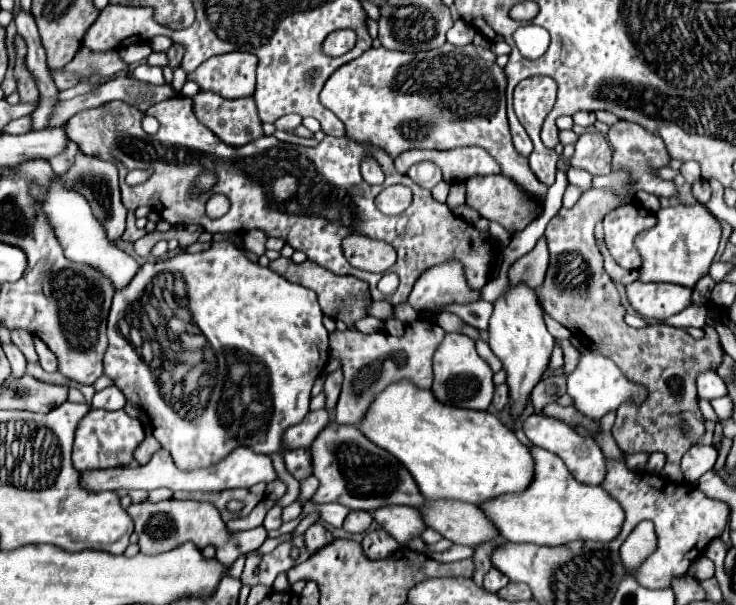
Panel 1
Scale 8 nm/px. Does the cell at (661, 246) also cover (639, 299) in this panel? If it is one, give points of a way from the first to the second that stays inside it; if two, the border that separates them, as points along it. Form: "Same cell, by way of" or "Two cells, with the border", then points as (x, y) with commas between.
Two cells, with the border (641, 279), (643, 282), (673, 283), (679, 286), (684, 286), (685, 288), (692, 288)

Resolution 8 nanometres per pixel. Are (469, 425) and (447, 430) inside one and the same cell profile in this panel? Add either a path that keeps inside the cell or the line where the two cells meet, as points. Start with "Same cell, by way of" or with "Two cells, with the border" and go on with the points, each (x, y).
Same cell, by way of (450, 435)

